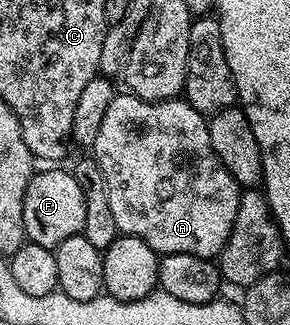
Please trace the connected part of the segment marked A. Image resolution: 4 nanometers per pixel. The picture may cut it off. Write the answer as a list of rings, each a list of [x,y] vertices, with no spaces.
[[[118,94],[110,102],[106,115],[102,117],[102,122],[104,124],[98,129],[98,138],[90,148],[102,170],[102,178],[106,178],[106,194],[110,198],[110,211],[114,214],[114,226],[117,233],[121,236],[142,238],[142,242],[146,242],[146,246],[150,246],[160,256],[194,254],[198,258],[216,260],[225,246],[228,245],[228,239],[234,226],[234,218],[238,214],[242,186],[232,177],[230,170],[226,170],[226,166],[222,166],[218,154],[214,154],[214,146],[210,146],[210,130],[206,117],[198,110],[194,110],[194,106],[190,106],[187,99],[184,98],[143,100],[131,94]]]

